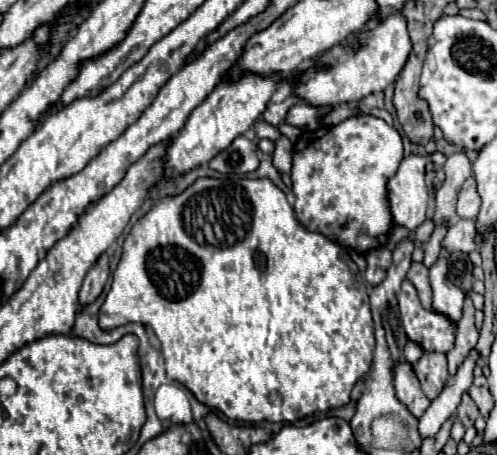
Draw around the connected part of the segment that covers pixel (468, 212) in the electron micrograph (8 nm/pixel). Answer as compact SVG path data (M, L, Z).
M469 177L465 181L465 185L461 187L459 199L457 199L457 215L459 215L459 219L475 219L477 217L479 207L481 207L481 199L479 199L475 187L477 185L475 185L473 177Z

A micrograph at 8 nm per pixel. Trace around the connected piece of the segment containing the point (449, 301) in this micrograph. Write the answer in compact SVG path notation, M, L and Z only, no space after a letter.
M439 259L429 269L429 279L431 279L431 287L433 287L433 309L437 313L443 313L457 325L461 319L465 295L461 289L457 289L447 279L447 261L445 259Z

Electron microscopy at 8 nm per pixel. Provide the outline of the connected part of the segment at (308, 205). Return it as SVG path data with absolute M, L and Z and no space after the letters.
M371 115L349 117L333 127L305 131L293 147L291 181L297 195L297 219L309 231L321 233L357 253L385 245L393 225L385 197L387 179L395 175L401 159L401 135L383 119Z

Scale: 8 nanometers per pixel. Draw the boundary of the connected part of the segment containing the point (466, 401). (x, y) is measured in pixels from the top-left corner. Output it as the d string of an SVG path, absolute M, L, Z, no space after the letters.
M465 393L465 395L463 395L461 405L457 407L457 417L459 417L459 421L461 421L465 427L473 427L475 419L477 419L479 415L481 415L481 413L479 413L477 405L475 405L475 403L473 403L473 399Z

